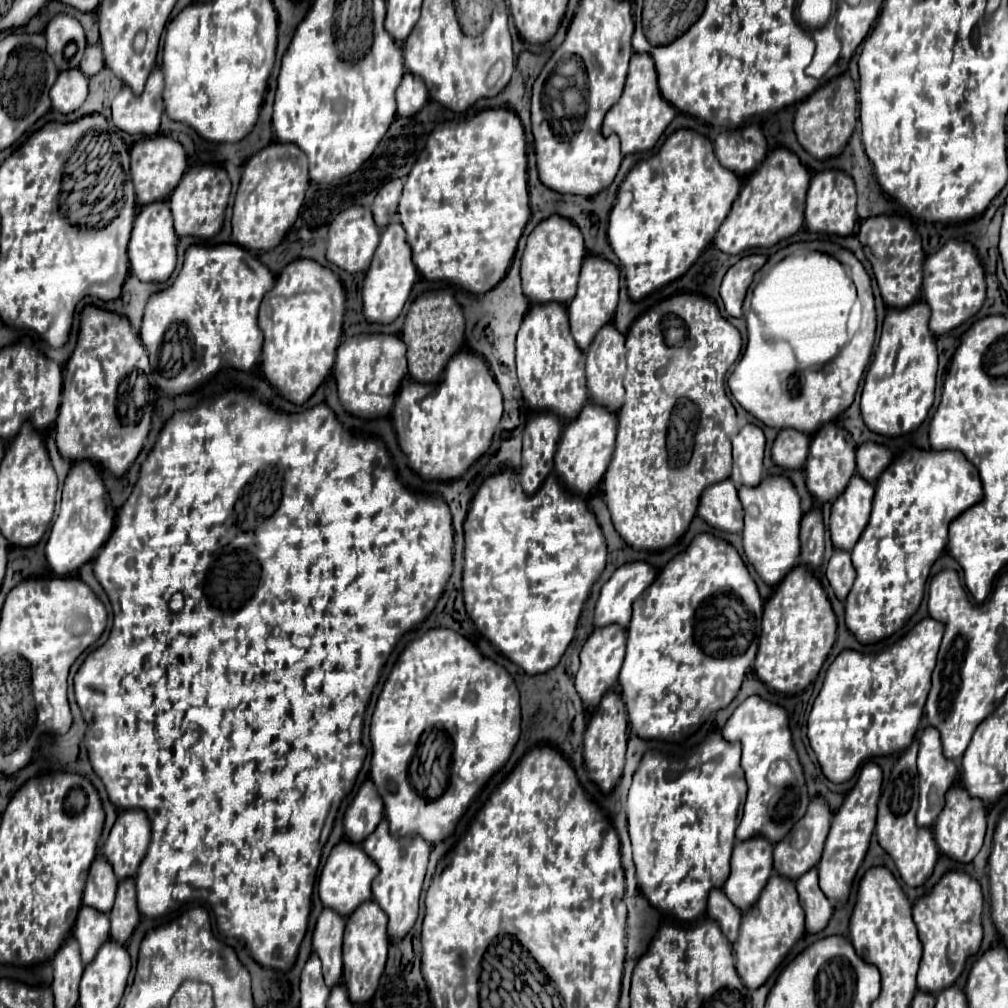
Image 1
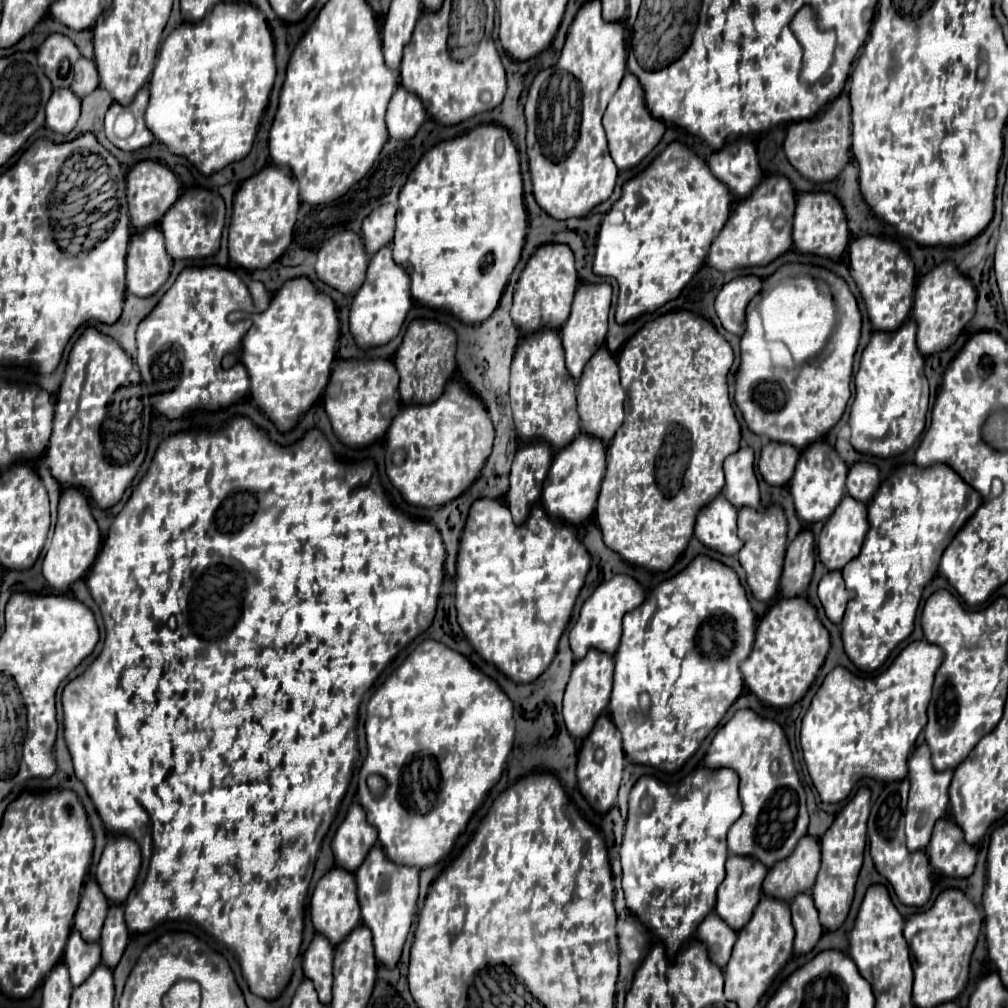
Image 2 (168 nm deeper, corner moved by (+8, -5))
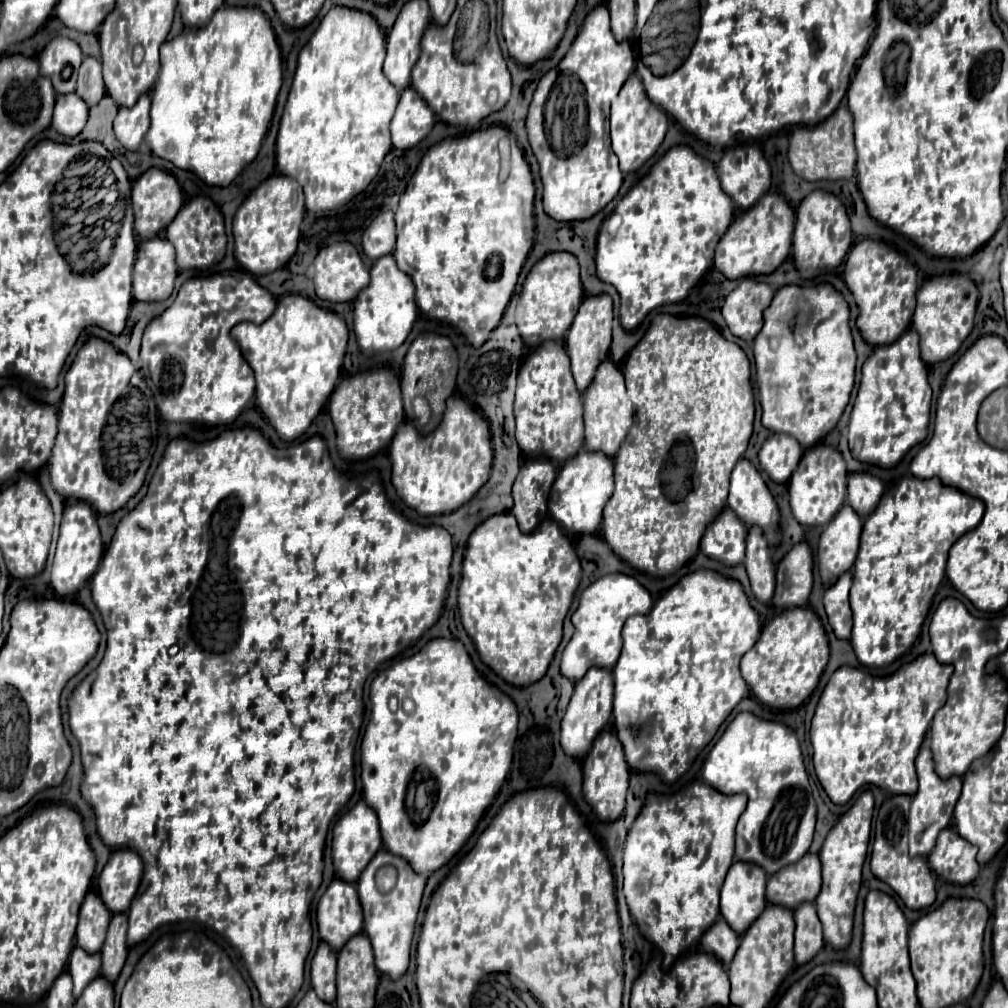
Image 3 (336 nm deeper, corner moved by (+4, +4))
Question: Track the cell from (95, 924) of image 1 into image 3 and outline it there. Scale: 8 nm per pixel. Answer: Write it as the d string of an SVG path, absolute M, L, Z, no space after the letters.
M75 946L69 956L69 974L73 978L73 994L79 996L101 974L101 954L89 954L81 946Z

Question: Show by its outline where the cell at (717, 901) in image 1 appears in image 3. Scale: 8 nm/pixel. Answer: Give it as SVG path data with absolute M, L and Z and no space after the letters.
M719 918L701 938L701 946L705 952L715 954L725 966L733 960L733 954L739 946L739 934L723 920Z

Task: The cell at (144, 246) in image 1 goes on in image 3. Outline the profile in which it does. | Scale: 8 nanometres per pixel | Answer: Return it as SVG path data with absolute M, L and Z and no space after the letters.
M161 236L139 244L137 262L133 268L133 296L135 300L165 300L173 292L177 278L173 244Z

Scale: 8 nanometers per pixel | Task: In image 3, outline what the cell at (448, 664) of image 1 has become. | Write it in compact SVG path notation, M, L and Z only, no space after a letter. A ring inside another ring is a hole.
M433 638L429 640L417 654L413 654L411 658L405 658L401 662L397 662L395 666L383 670L377 674L377 678L371 684L371 720L369 726L365 730L363 742L361 742L361 782L363 782L363 798L365 802L377 812L379 816L379 826L381 826L381 836L383 836L383 846L395 854L405 858L415 872L419 874L431 874L437 868L441 868L453 854L459 852L459 848L467 842L467 838L473 834L481 814L485 812L485 808L493 802L493 796L499 792L501 784L505 782L505 776L511 768L513 762L513 744L517 738L517 708L515 702L501 692L497 686L491 686L473 666L465 646L459 640L447 640L447 638ZM395 694L399 698L399 704L403 704L405 700L413 702L413 712L403 712L401 706L397 712L391 712L387 706L389 696Z

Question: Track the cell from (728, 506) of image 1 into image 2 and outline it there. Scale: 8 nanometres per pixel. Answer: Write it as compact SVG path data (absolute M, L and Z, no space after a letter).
M719 495L697 515L695 537L721 555L737 555L743 547L737 537L737 509Z

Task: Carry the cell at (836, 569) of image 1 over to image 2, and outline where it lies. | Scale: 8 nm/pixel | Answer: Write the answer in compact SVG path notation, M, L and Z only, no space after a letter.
M829 571L823 575L819 583L819 599L825 609L825 615L829 617L831 623L839 625L849 601L849 593L845 589L841 571Z

